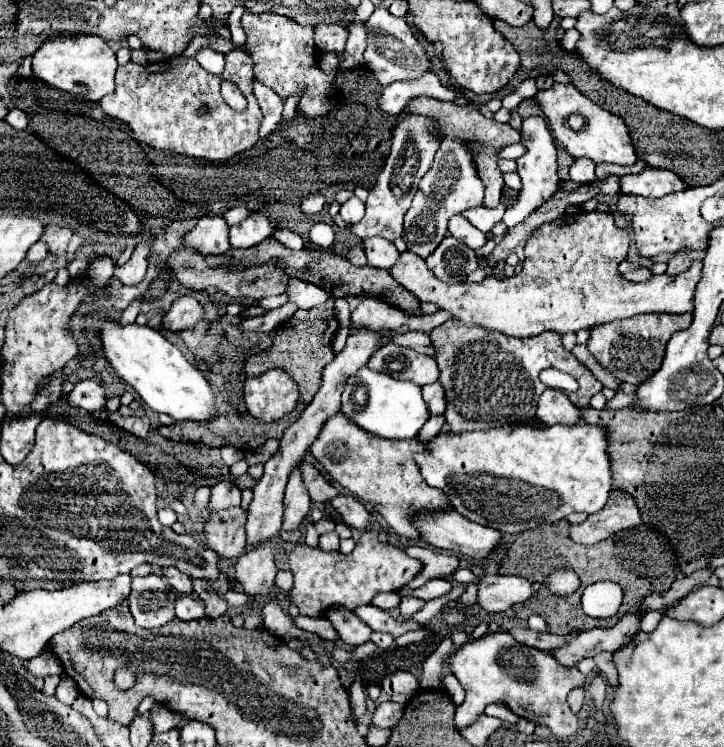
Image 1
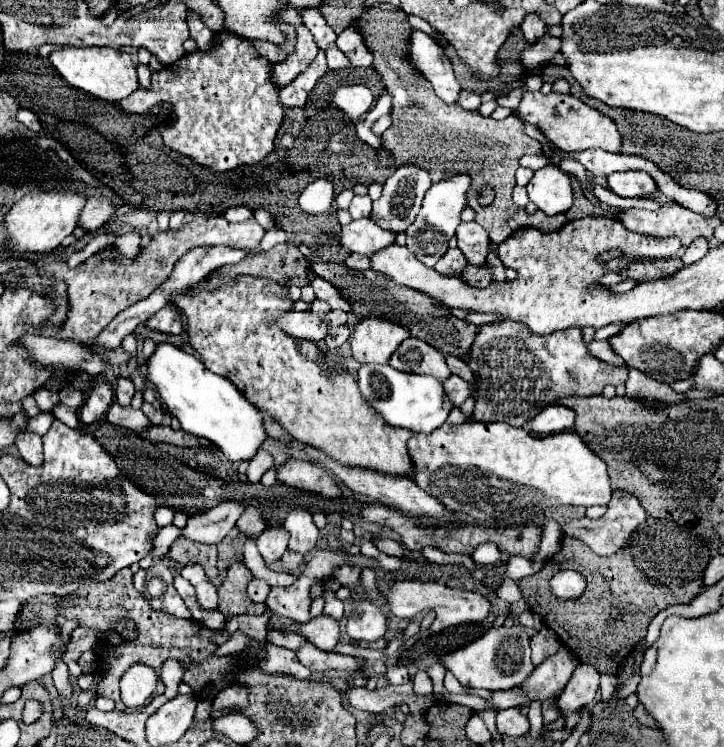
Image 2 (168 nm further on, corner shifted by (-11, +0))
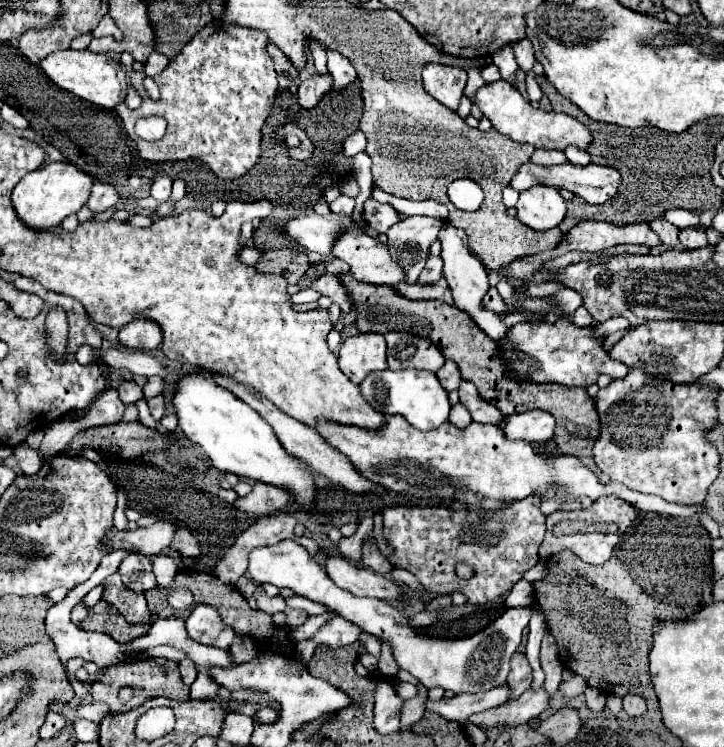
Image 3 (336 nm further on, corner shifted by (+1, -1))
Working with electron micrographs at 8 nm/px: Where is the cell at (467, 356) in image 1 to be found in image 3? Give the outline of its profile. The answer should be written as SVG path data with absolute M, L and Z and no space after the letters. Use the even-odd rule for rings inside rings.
M562 318L556 324L520 322L508 328L508 334L498 340L498 356L510 376L516 376L520 382L532 384L560 384L566 388L588 388L598 380L600 374L608 374L610 378L624 378L628 374L628 368L622 362L616 362L608 356L608 352L602 348L602 338L594 336L592 328L578 328L570 318Z

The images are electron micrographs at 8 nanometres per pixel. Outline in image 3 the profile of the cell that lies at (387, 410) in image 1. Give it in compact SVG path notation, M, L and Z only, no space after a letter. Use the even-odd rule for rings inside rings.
M380 370L380 372L372 372L362 380L360 392L362 392L364 400L372 408L376 408L378 412L382 412L386 416L402 414L402 416L406 416L406 420L414 428L424 430L424 432L444 424L448 418L448 412L450 412L448 392L442 388L436 374L426 372L426 370L396 370L396 372L394 370Z

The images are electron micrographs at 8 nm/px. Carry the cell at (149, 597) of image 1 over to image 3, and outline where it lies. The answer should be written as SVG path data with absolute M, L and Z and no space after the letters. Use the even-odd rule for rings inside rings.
M130 554L128 558L122 560L120 564L120 576L126 588L144 594L146 590L156 588L156 576L152 572L152 562L146 556L140 554Z

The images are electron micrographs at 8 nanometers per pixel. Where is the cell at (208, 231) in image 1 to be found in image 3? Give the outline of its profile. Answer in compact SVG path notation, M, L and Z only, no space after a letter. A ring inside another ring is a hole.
M244 246L244 248L240 248L240 254L238 254L236 258L238 258L242 264L252 266L260 256L262 256L262 250L258 250L258 248L254 248L254 246Z

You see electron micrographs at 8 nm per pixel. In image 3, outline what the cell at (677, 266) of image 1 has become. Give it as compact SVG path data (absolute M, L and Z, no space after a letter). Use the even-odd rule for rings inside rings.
M682 228L680 230L680 242L686 250L696 250L696 248L708 246L706 234L700 230L694 230L694 228Z

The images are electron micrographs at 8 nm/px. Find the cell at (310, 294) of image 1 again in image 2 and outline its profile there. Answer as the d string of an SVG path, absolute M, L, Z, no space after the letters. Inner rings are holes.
M316 277L310 285L314 287L316 297L318 297L318 299L322 299L322 301L326 301L326 303L330 305L330 309L350 311L350 303L348 303L348 301L344 301L344 299L342 299L342 295L338 293L338 289L336 289L332 283L328 283L326 279Z

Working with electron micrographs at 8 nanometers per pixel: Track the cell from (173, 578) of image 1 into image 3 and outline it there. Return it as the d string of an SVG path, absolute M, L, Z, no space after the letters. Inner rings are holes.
M196 604L186 620L188 636L200 644L210 644L218 648L228 648L238 634L224 624L218 610L208 604Z

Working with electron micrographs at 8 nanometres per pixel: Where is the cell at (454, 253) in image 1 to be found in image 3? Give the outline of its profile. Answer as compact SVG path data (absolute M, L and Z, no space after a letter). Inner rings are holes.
M430 256L426 260L426 266L424 266L418 282L420 284L434 284L440 280L440 276L442 276L442 260L438 256Z

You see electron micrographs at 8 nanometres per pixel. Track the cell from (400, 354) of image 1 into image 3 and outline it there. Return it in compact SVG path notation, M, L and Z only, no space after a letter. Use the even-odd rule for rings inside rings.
M388 332L384 336L388 344L390 370L416 368L416 370L438 372L438 368L446 362L442 352L424 338L418 338L408 332Z

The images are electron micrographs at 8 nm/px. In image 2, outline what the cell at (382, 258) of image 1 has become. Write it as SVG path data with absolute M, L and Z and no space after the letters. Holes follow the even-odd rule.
M356 219L348 225L342 225L332 235L344 249L366 257L388 247L388 243L392 243L396 237L394 233L384 231L382 227L372 223L372 219Z

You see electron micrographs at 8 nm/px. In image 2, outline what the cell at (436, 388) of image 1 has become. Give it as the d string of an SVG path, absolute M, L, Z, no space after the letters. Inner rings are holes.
M450 375L450 377L444 381L444 389L448 391L448 397L452 399L452 403L454 403L456 407L462 405L464 399L472 393L470 385L468 385L462 377L458 377L458 375Z

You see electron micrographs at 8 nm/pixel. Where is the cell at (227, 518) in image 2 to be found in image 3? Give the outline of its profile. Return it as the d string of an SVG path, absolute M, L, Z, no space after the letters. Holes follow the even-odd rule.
M158 520L156 524L152 524L148 528L138 528L138 530L128 530L128 532L114 530L110 534L108 548L112 548L112 550L126 548L126 550L144 554L152 560L158 554L168 552L174 534L176 534L176 524L166 522L166 520Z

